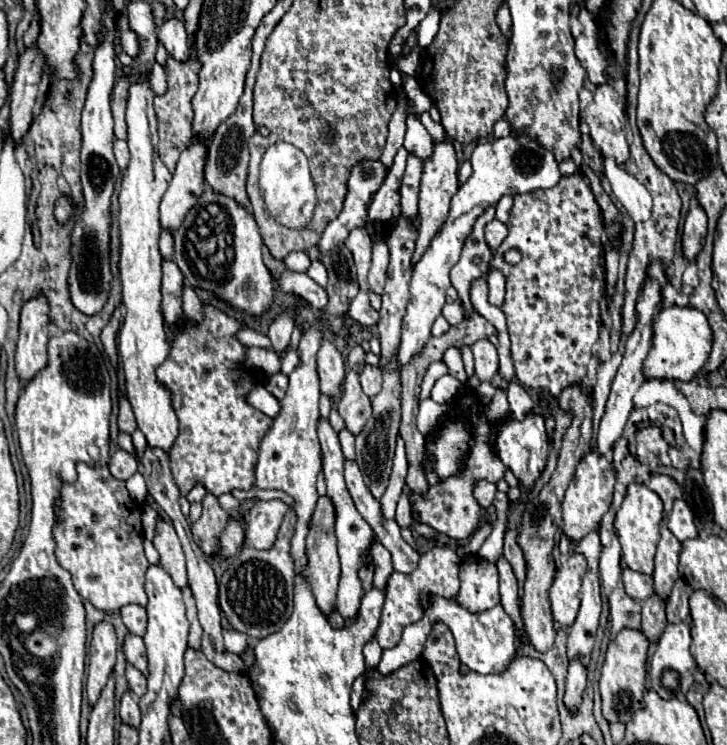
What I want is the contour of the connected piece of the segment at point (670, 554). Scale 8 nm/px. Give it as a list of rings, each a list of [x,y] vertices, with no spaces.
[[[661,522],[661,540],[657,544],[657,552],[655,552],[655,572],[653,572],[653,588],[655,594],[663,600],[669,598],[669,592],[675,584],[675,580],[679,578],[677,572],[677,556],[681,550],[681,542],[669,532],[667,522]]]

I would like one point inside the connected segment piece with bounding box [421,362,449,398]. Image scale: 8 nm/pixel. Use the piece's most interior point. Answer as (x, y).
(437, 369)

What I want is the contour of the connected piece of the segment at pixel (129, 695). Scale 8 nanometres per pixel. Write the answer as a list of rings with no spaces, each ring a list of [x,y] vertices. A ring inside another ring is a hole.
[[[125,692],[125,694],[123,694],[121,706],[119,706],[119,716],[121,716],[123,722],[133,724],[135,728],[139,726],[139,722],[141,722],[141,712],[139,712],[139,702],[137,702],[137,698],[133,696],[133,692]]]

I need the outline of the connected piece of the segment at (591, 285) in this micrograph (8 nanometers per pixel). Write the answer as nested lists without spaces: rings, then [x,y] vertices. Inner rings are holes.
[[[581,170],[569,176],[561,176],[559,184],[549,190],[535,190],[513,198],[509,220],[505,222],[509,234],[503,244],[495,250],[491,260],[493,268],[505,276],[505,302],[501,306],[509,334],[511,334],[511,356],[515,366],[515,378],[531,390],[537,390],[545,398],[559,398],[569,386],[581,384],[587,376],[587,364],[593,354],[593,344],[599,340],[601,330],[601,298],[603,298],[603,234],[605,224],[601,208],[589,188],[589,180]],[[517,248],[521,262],[511,266],[503,262],[503,252]]]

